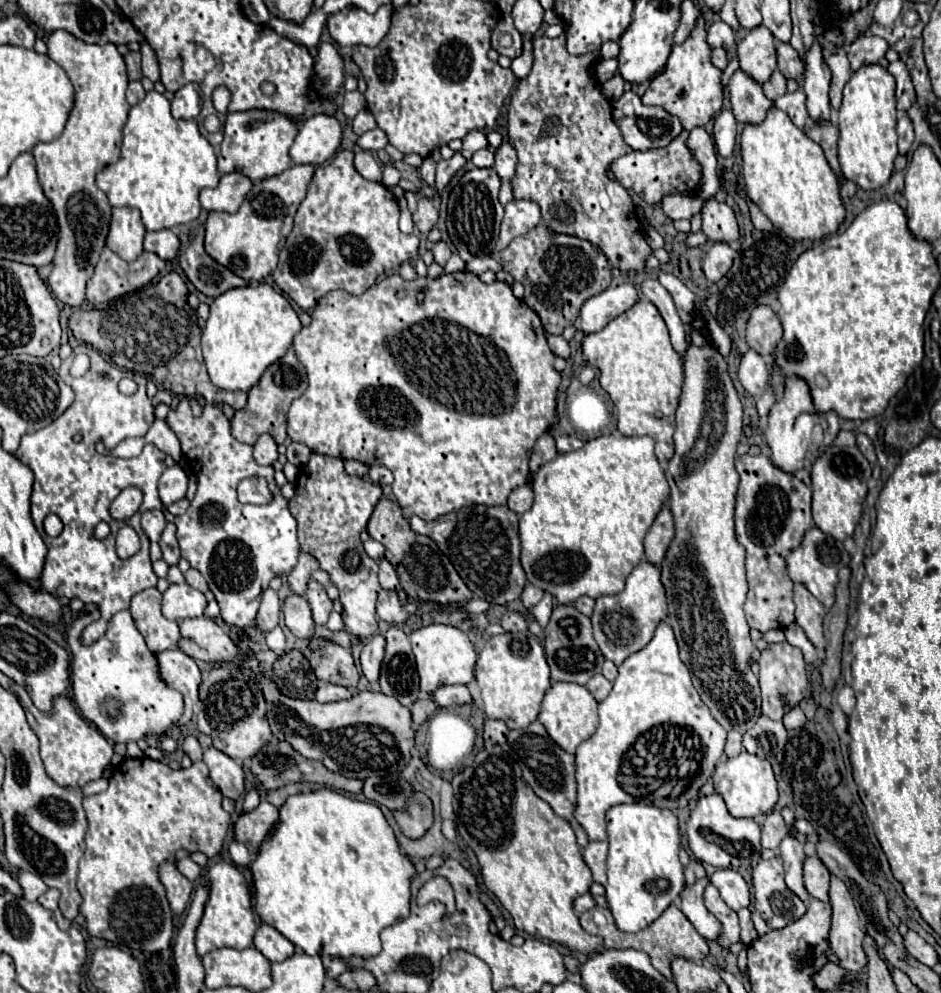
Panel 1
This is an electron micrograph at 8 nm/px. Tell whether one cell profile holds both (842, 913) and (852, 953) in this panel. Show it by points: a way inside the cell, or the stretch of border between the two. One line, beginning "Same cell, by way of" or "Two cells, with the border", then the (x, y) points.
Same cell, by way of (846, 933)

